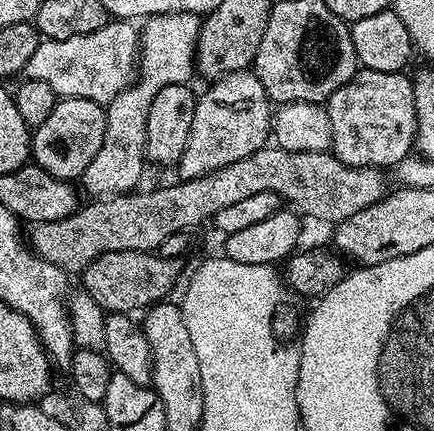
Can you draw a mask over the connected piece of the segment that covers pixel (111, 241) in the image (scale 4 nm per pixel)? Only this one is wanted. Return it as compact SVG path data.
M266 147L255 151L251 155L247 155L247 159L239 159L235 163L227 163L227 167L219 167L219 171L211 171L207 175L202 177L196 177L190 181L178 180L177 185L165 185L162 189L149 189L146 193L142 191L134 191L131 193L123 193L116 197L107 197L104 199L93 199L88 203L90 205L82 204L71 215L67 215L67 219L57 219L55 221L48 221L47 223L36 223L32 226L33 234L28 234L27 241L31 246L34 253L38 253L40 257L47 263L54 265L58 271L66 275L81 275L85 268L88 267L93 260L99 259L101 255L107 255L108 252L115 251L139 251L150 252L160 250L163 239L167 239L171 235L176 233L189 233L193 231L196 225L201 225L204 221L208 222L216 213L223 211L223 207L232 207L233 204L241 202L243 199L247 199L250 195L259 195L259 191L271 191L272 193L278 193L281 196L282 202L288 203L294 210L300 211L306 218L314 217L317 221L330 221L330 223L336 223L347 219L351 215L355 215L357 211L363 211L363 207L371 207L371 203L375 203L379 198L385 196L387 192L387 186L385 186L386 174L379 169L368 169L367 167L351 167L347 163L343 163L334 157L332 152L326 151L320 153L319 151L287 151L286 149L279 149L276 147Z

